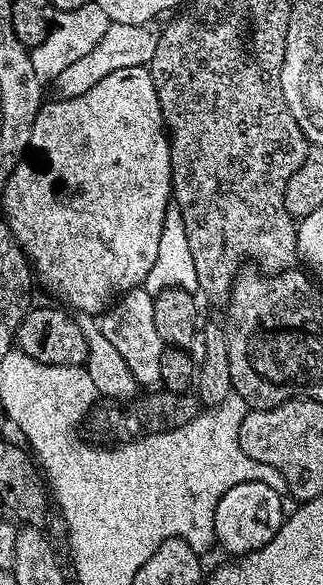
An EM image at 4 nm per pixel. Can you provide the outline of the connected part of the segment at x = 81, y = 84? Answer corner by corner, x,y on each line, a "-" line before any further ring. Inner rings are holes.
157,18
152,19
149,23
138,25
109,22
105,36
98,41
98,45
85,56
74,61
69,68
65,68
64,72
58,73
58,77
52,82
52,89
56,91
55,96
57,98
80,96
117,69
143,67
151,64
162,31
163,26

